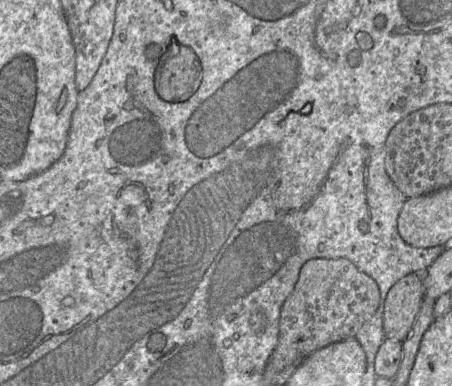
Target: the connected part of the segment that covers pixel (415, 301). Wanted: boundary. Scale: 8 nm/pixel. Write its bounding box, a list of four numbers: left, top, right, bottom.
[384,273,425,341]

